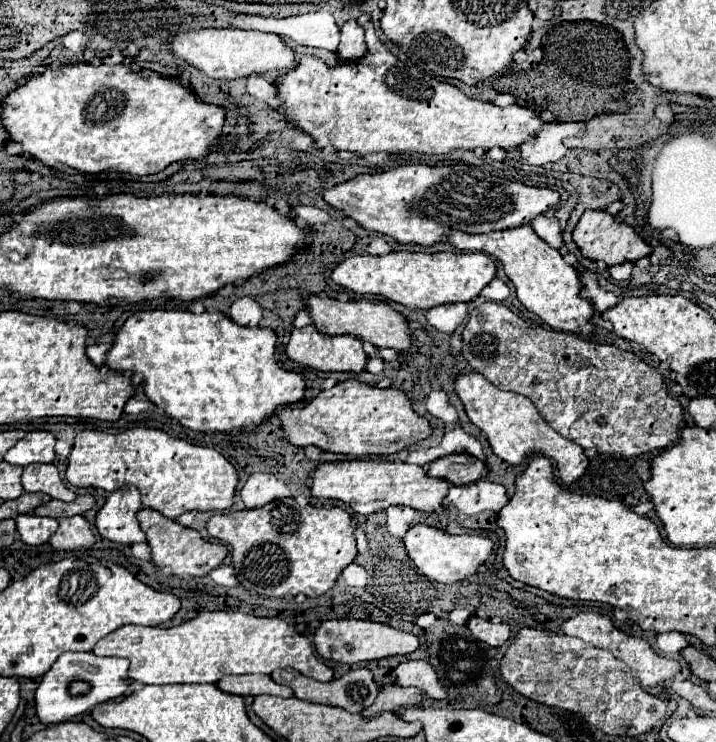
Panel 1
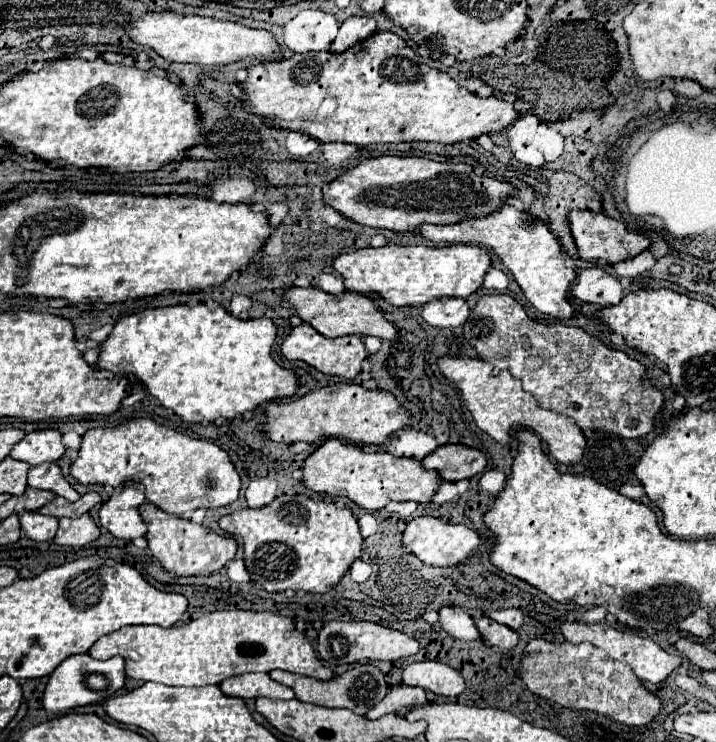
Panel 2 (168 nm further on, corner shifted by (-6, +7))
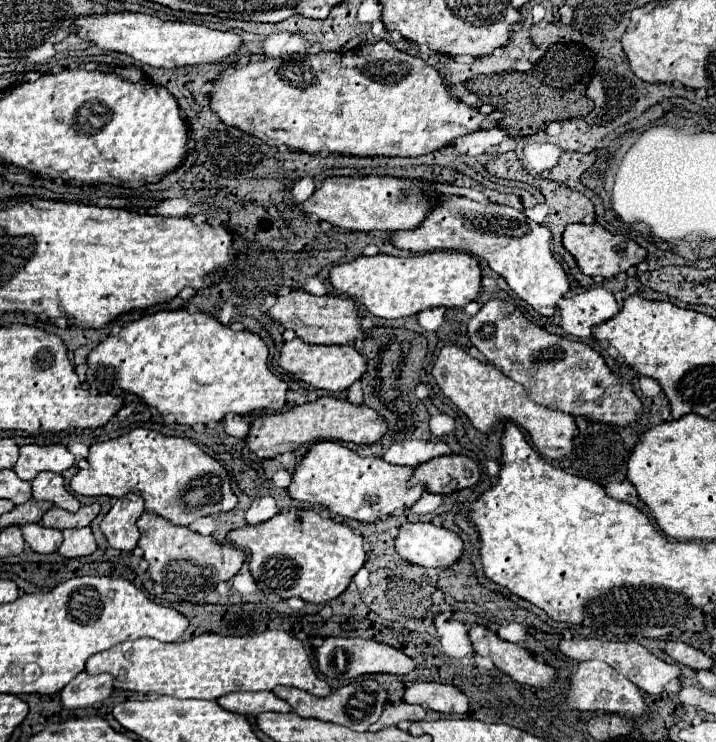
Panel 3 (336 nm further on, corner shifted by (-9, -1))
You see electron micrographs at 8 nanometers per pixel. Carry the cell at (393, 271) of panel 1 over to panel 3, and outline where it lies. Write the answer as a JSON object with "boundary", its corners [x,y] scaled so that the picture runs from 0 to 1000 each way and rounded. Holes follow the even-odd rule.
{"boundary":[[[599,340],[568,348],[527,342],[521,348],[501,345],[462,364],[462,383],[471,394],[504,407],[521,426],[563,429],[588,418],[619,412],[647,415],[672,396],[669,353],[649,340]]]}

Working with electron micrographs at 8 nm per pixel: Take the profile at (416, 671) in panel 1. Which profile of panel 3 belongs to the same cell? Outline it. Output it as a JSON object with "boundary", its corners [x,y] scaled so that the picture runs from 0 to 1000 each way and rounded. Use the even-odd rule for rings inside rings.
{"boundary":[[[577,919],[568,927],[563,943],[622,962],[649,962],[655,951],[652,938],[638,925],[613,919]]]}

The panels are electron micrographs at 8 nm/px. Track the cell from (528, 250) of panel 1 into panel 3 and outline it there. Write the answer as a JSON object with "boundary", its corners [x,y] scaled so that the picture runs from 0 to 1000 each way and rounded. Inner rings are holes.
{"boundary":[[[616,264],[616,275],[580,310],[552,313],[549,329],[574,340],[638,337],[677,348],[686,364],[703,372],[711,388],[756,426],[772,426],[778,407],[795,394],[795,377],[786,358],[775,350],[770,313],[730,291],[733,286],[703,275],[669,275],[644,264]]]}

